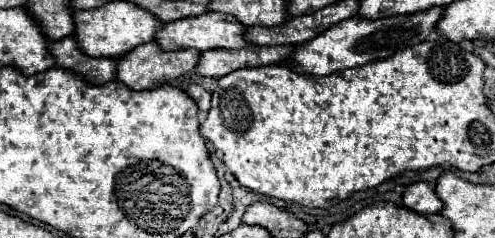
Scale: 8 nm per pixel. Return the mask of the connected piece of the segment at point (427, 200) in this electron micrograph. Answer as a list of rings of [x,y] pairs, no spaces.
[[[423,181],[405,187],[403,205],[419,213],[439,213],[439,199],[435,197],[435,189]]]

